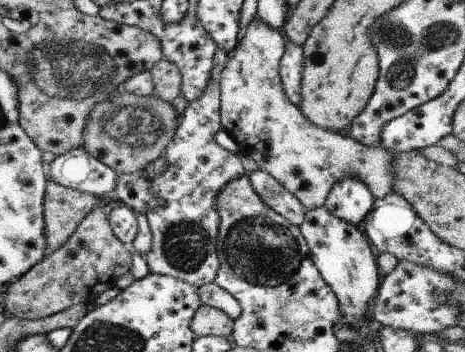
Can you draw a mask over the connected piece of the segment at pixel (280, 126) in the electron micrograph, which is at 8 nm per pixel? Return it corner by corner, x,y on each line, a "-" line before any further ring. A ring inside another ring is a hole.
255,17
243,31
237,46
229,54
228,60
219,73
220,125
236,143
238,153
249,156
260,169
276,180
287,192
302,204
304,211
325,204
330,188
343,175
352,175
363,181
370,190
374,200
391,193
391,154
382,146
367,148
358,145
345,133
330,131
311,124
298,107
293,106
283,92
279,78
279,61
285,50
284,34
281,30
258,21

